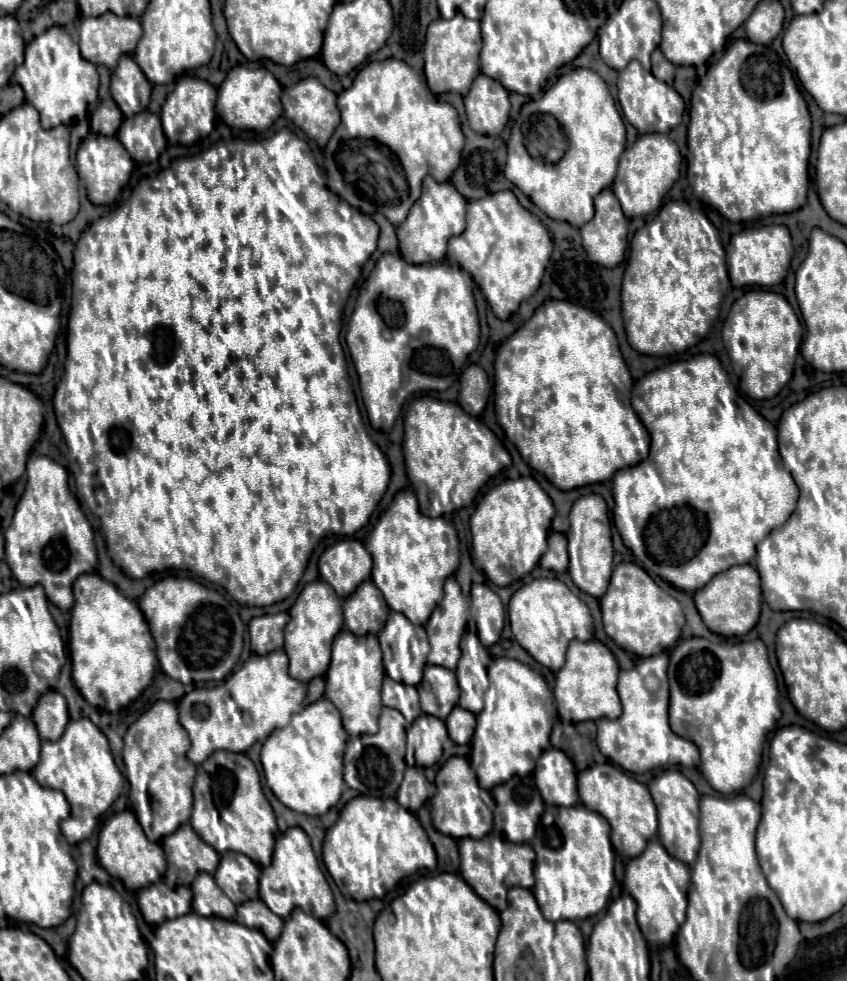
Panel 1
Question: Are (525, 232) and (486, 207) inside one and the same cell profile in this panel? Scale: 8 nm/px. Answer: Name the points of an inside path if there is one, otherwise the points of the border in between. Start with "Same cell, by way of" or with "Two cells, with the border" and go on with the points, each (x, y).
Same cell, by way of (513, 234), (498, 219)

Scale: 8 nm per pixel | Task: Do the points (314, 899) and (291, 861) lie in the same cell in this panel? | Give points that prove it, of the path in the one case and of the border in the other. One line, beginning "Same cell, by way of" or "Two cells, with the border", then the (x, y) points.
Same cell, by way of (307, 880), (301, 876)

